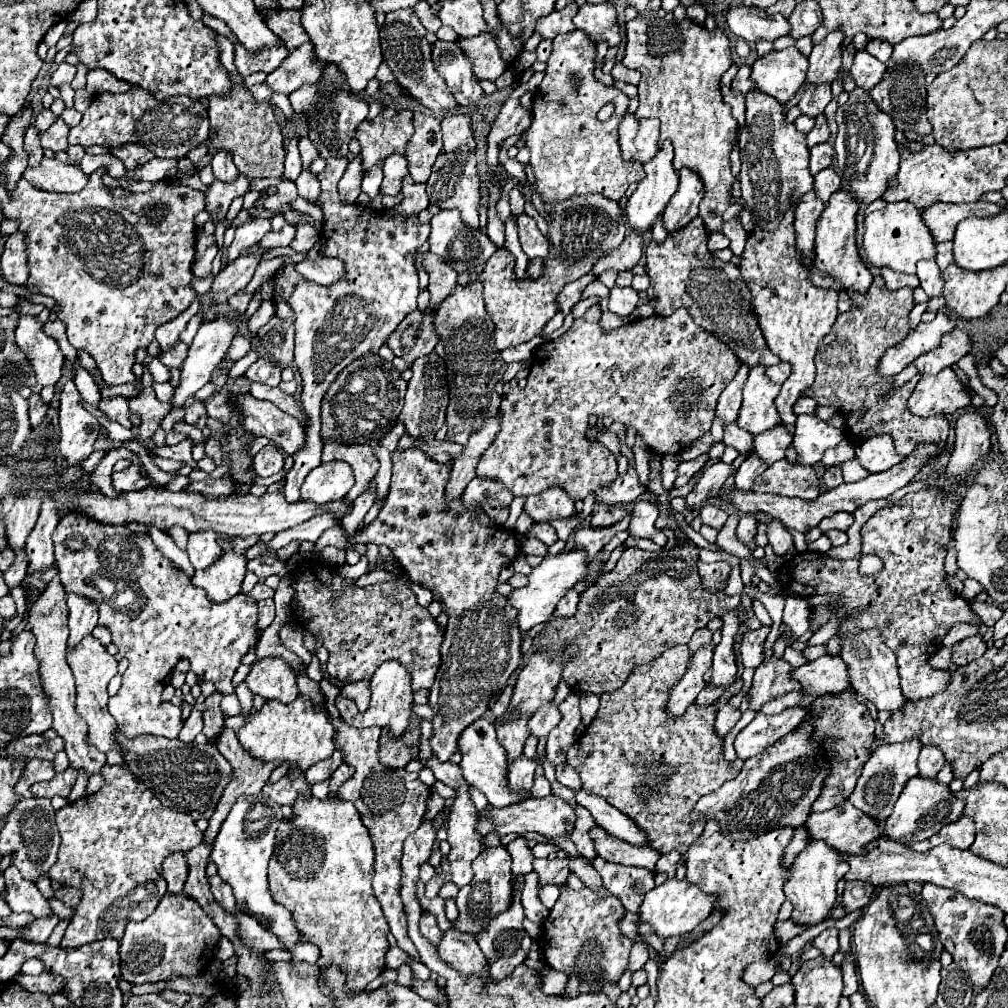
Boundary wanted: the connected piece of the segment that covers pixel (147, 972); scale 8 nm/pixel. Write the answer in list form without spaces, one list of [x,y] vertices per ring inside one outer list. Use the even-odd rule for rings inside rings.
[[[167,894],[149,918],[125,926],[119,946],[121,978],[131,984],[153,984],[177,976],[197,976],[213,960],[213,950],[219,938],[221,932],[193,898]]]

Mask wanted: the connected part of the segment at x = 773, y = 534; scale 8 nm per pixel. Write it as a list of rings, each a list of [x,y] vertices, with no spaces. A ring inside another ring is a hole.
[[[755,514],[755,518],[757,518],[759,522],[767,522],[767,524],[769,524],[767,536],[769,536],[769,544],[773,546],[775,556],[785,556],[785,552],[787,552],[789,546],[793,544],[791,534],[785,530],[785,526],[783,526],[779,520],[767,518],[765,514]]]

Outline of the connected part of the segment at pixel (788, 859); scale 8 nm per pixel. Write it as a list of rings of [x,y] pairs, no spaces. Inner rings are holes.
[[[797,826],[797,830],[795,830],[795,834],[793,834],[793,838],[791,838],[791,842],[789,842],[789,846],[785,848],[785,854],[783,854],[783,864],[781,866],[785,866],[785,868],[789,868],[791,864],[793,864],[793,860],[795,860],[795,856],[807,846],[811,842],[811,838],[809,838],[809,832],[807,832],[807,828],[805,826]]]

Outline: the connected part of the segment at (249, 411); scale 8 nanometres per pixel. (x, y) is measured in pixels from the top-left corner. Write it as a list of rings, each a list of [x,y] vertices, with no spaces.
[[[251,394],[235,400],[243,414],[245,428],[255,436],[269,438],[285,454],[293,456],[305,446],[305,428],[289,414],[281,412],[273,402],[255,400]]]

